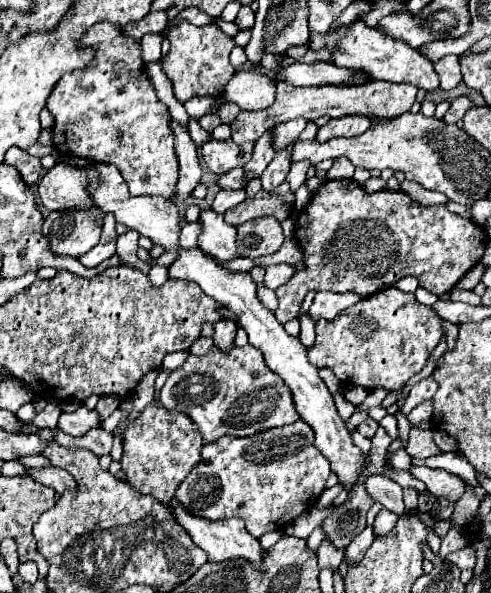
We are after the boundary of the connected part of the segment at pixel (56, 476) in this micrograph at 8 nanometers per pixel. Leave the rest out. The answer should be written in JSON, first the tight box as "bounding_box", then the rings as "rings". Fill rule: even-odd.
{"bounding_box":[28,467,78,495],"rings":[[[46,467],[46,469],[28,469],[30,477],[34,477],[38,483],[54,489],[58,495],[66,493],[66,491],[76,491],[78,483],[74,481],[74,477],[62,469],[56,467]]]}

